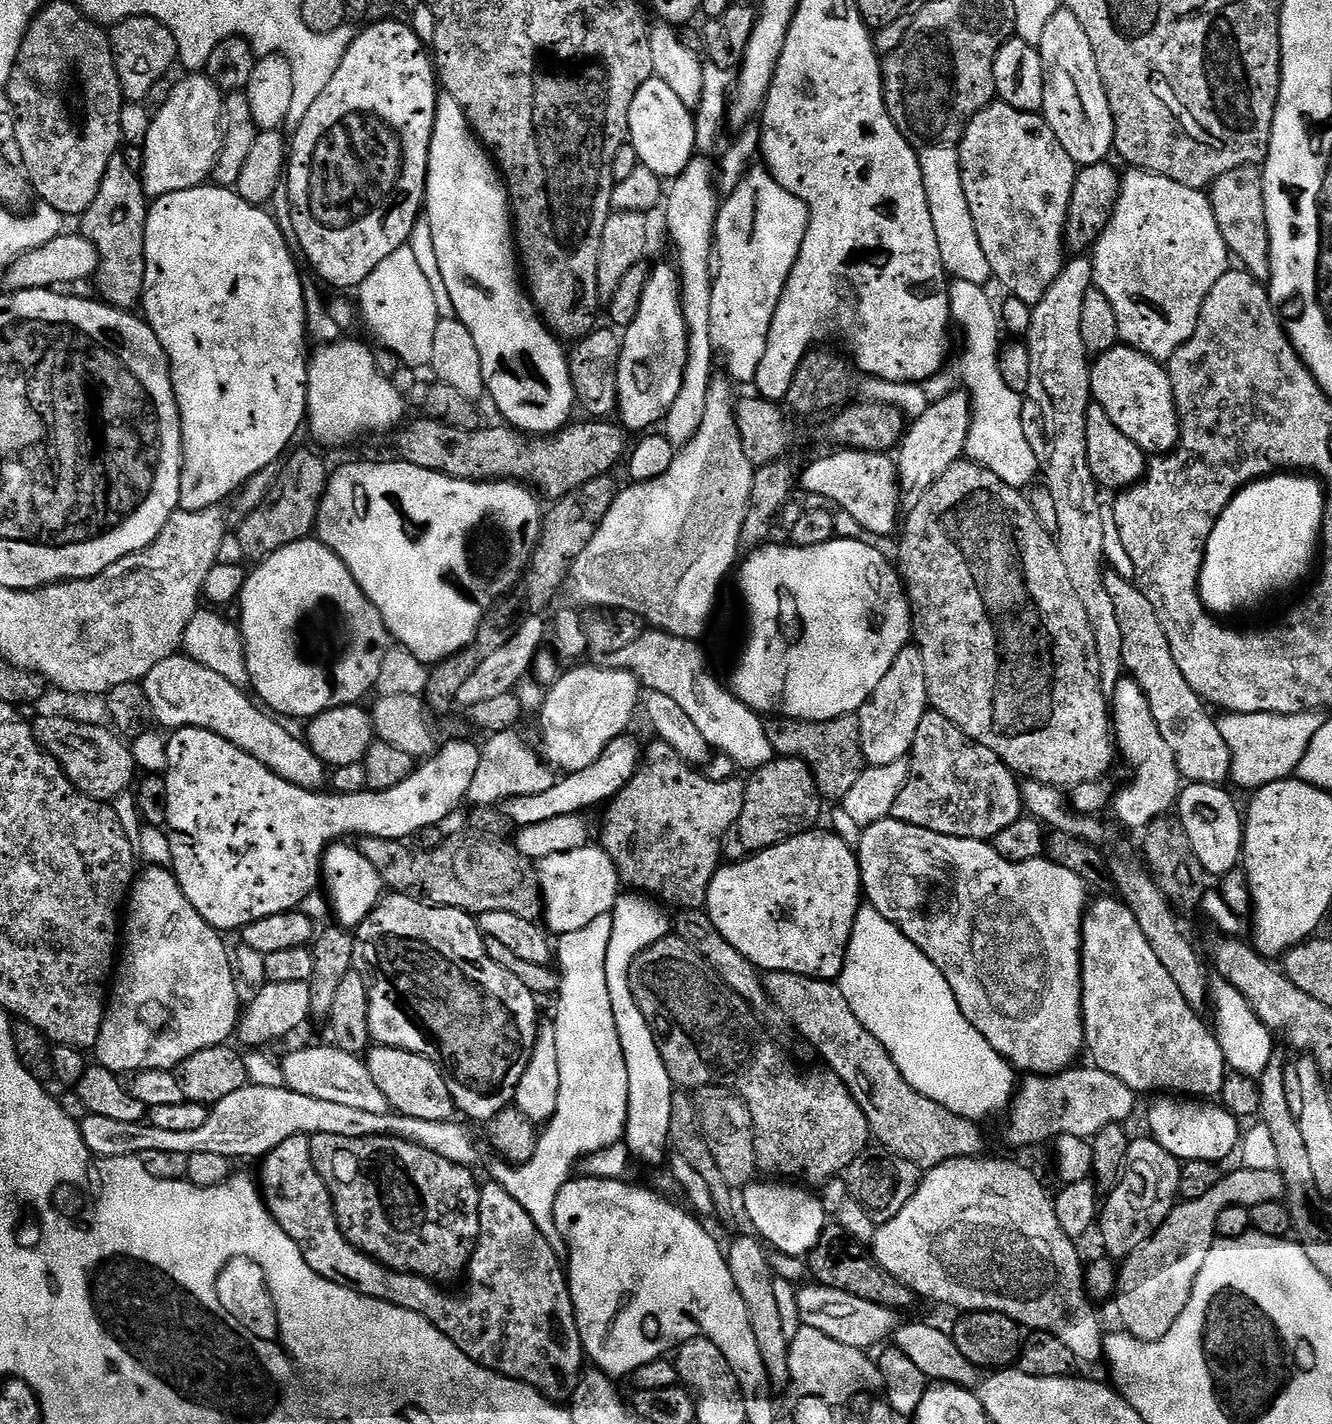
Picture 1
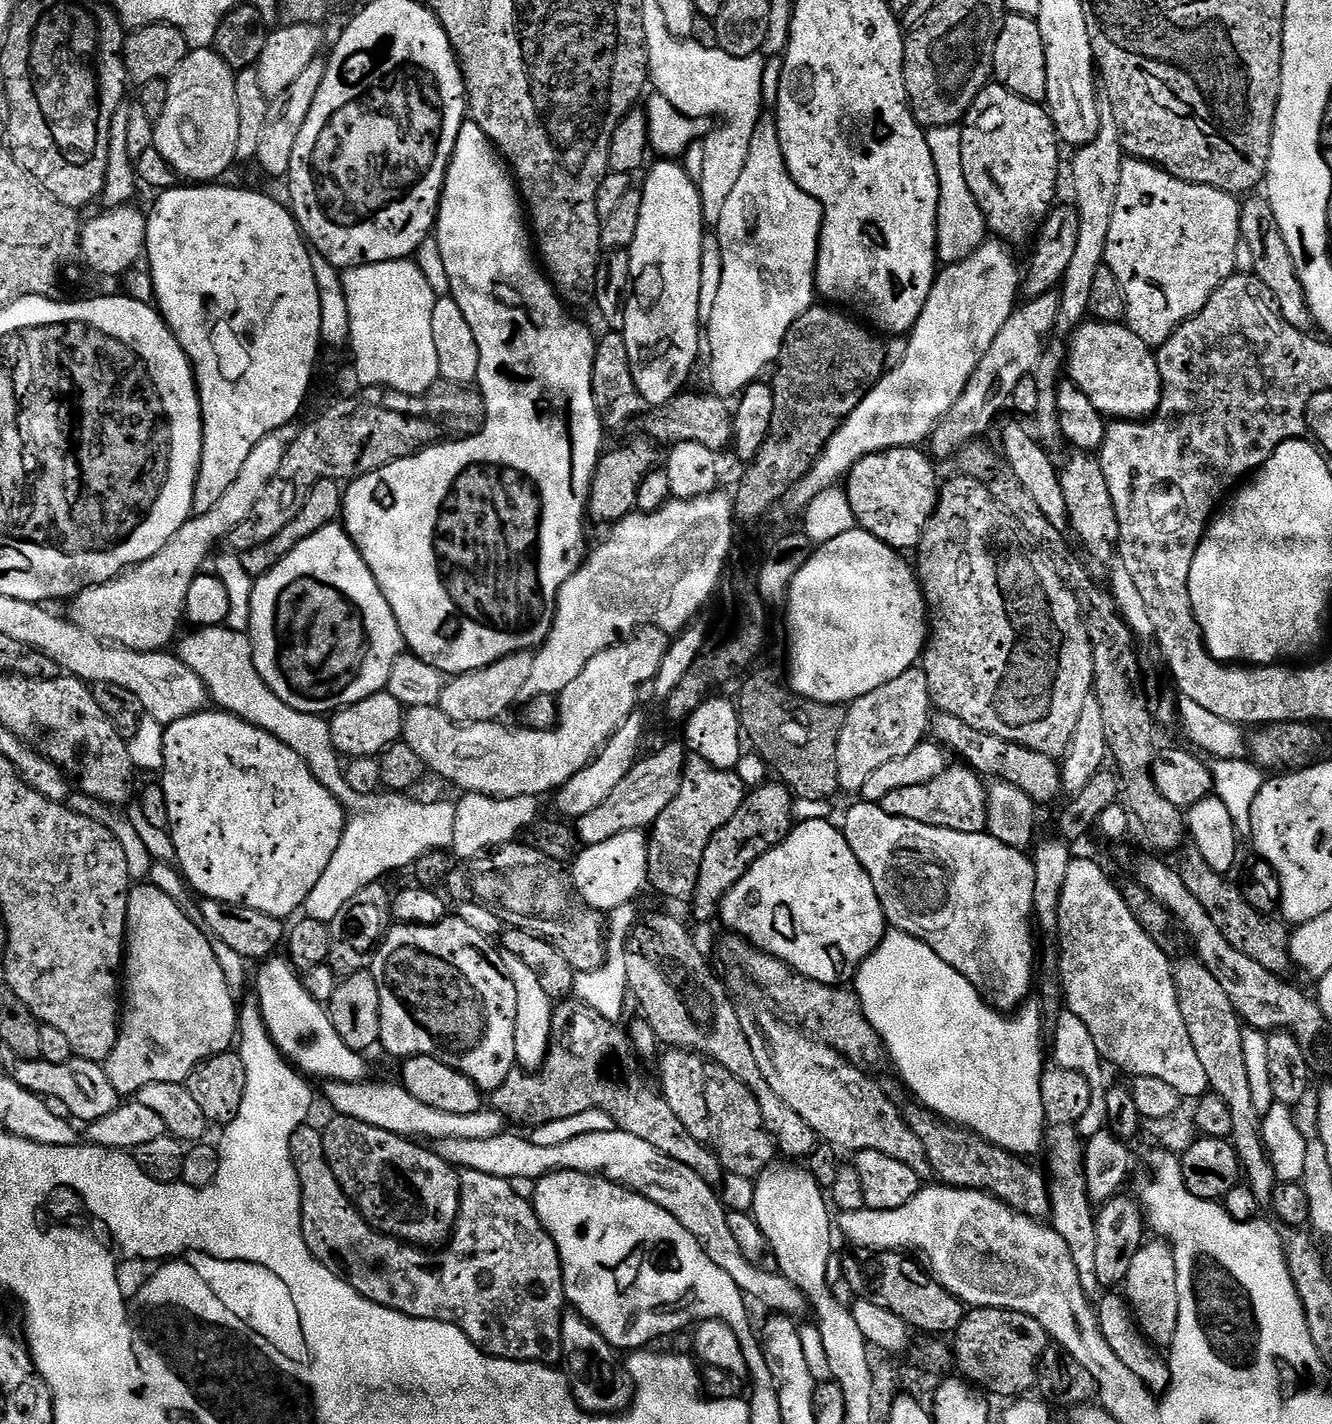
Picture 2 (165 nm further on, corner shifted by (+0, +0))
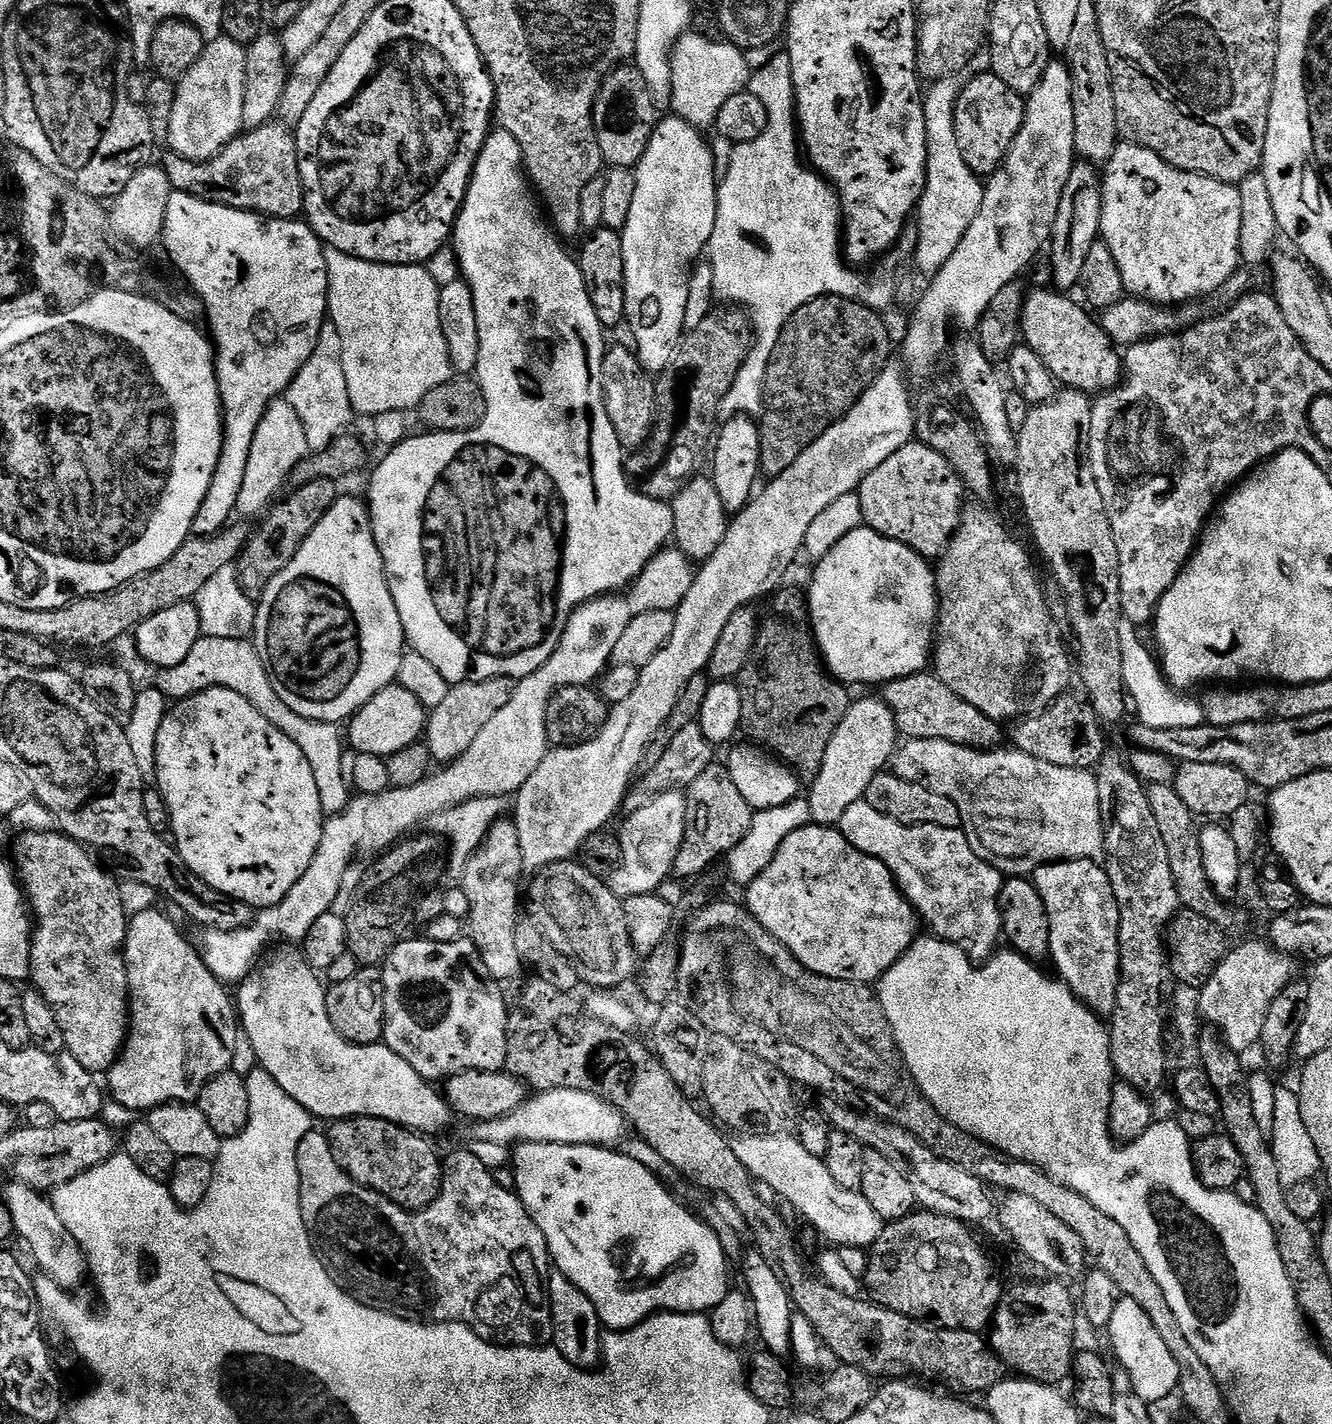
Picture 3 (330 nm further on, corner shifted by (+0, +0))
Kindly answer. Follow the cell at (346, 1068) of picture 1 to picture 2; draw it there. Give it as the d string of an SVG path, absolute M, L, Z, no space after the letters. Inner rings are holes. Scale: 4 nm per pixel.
M333 1080L325 1083L324 1096L333 1113L349 1116L358 1122L378 1126L378 1130L390 1130L399 1136L423 1138L428 1142L446 1138L494 1138L505 1131L504 1117L491 1110L481 1110L474 1114L446 1114L446 1110L434 1110L426 1102L418 1102L403 1084L368 1084L369 1082L342 1082Z

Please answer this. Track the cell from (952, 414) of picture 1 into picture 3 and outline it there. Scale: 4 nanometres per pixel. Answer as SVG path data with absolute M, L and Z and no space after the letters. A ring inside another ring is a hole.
M1077 159L1070 170L1070 178L1066 178L1066 187L1062 190L1062 202L1058 202L1058 214L1054 218L1052 238L1046 248L1048 260L1052 263L1052 280L1061 293L1071 293L1077 287L1082 278L1082 269L1089 251L1094 242L1101 239L1100 223L1102 222L1102 198L1104 197L1104 178L1101 169L1091 160Z

